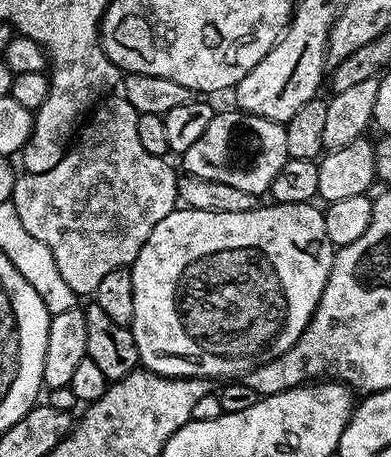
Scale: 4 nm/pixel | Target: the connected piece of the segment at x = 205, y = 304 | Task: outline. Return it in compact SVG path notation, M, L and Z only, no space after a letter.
M275 203L261 204L250 211L198 211L187 207L177 207L172 210L154 231L150 231L150 239L138 251L135 261L130 268L132 270L132 282L134 283L134 315L130 326L134 335L134 343L138 347L140 365L151 373L157 373L163 377L207 377L217 379L236 379L257 365L265 365L278 355L290 351L294 343L306 331L314 311L318 307L318 299L326 287L326 279L330 275L334 247L330 243L330 235L326 235L326 223L324 214L315 204L309 203Z

